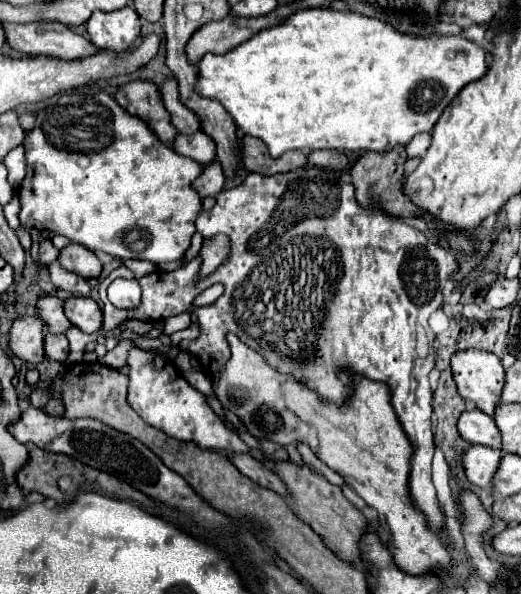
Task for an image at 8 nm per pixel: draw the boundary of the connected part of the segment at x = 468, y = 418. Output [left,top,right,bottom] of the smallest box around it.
[458,409,502,449]

